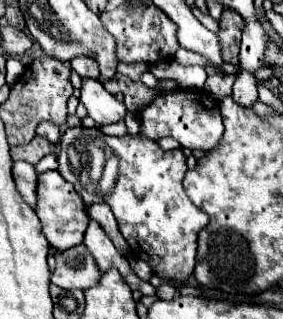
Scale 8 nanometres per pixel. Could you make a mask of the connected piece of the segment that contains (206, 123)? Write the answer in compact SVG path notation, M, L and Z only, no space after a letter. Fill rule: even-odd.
M173 90L161 92L143 112L141 112L141 128L139 134L149 140L159 140L165 136L173 136L185 148L211 150L223 136L223 120L215 100L197 90Z

